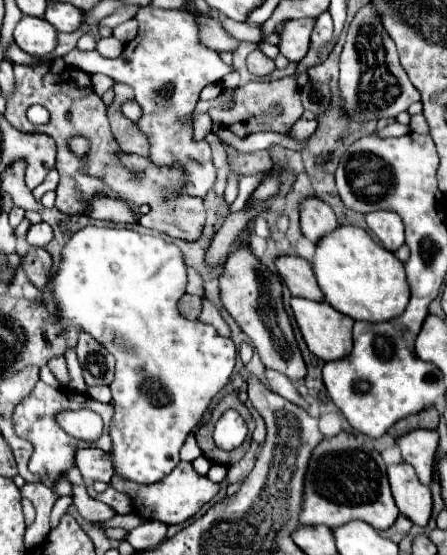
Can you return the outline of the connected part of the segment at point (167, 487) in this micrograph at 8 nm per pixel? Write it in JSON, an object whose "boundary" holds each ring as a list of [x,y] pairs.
{"boundary":[[[181,461],[165,479],[151,483],[151,485],[143,485],[143,483],[135,483],[131,479],[113,475],[111,483],[113,489],[127,493],[133,499],[133,509],[137,515],[143,515],[143,519],[155,519],[155,521],[163,521],[167,525],[175,525],[175,523],[183,523],[189,517],[193,517],[205,503],[209,503],[221,489],[221,483],[213,483],[207,475],[199,475],[191,463]]]}

